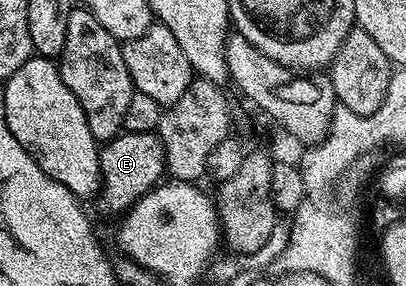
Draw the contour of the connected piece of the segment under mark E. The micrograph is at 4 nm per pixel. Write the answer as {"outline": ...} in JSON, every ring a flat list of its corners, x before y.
{"outline":[[122,131,104,142,100,150,101,192,99,202,101,201,102,207,109,213,124,214,143,194,148,193,166,176,165,144,156,132,126,133]]}

